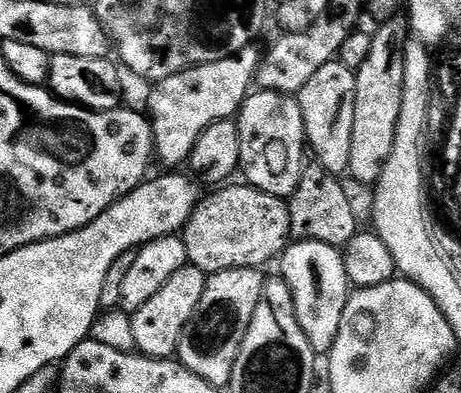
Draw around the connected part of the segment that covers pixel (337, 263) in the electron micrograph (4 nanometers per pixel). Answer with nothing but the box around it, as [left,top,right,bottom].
[281,240,347,356]

